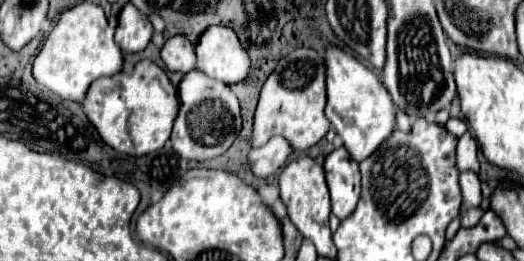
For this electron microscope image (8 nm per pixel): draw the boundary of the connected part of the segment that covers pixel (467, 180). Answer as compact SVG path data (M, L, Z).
M464 171L464 173L460 173L460 187L462 187L464 203L480 203L480 201L482 201L478 173L474 173L474 171Z

